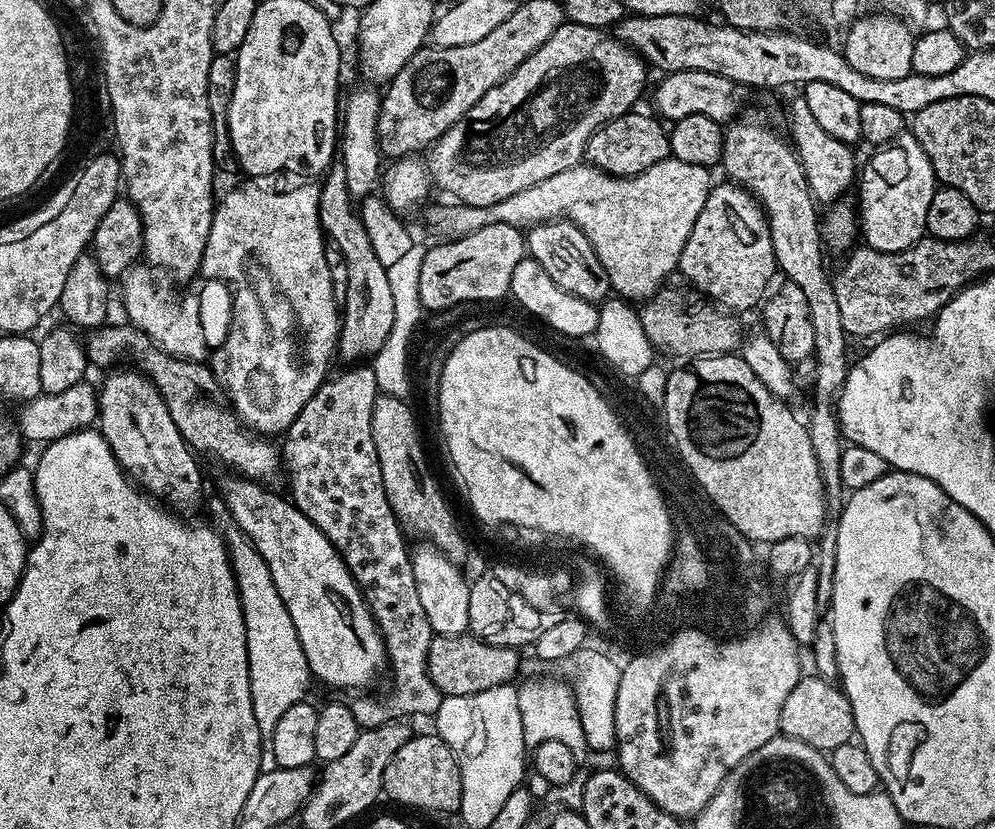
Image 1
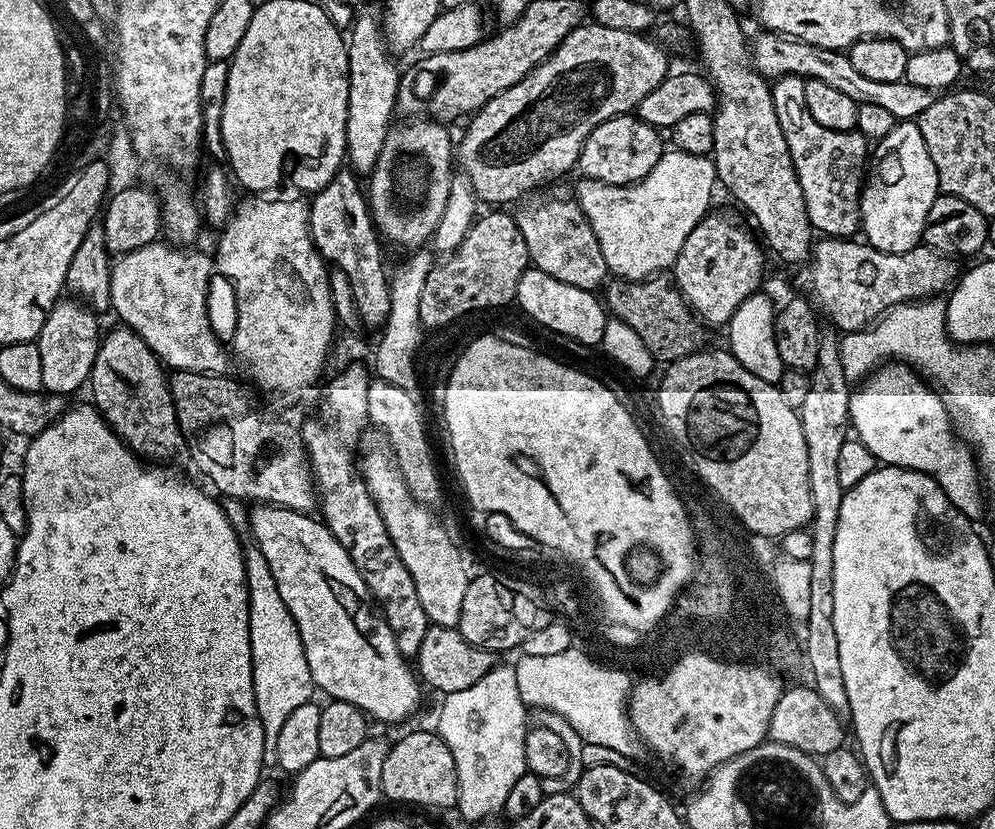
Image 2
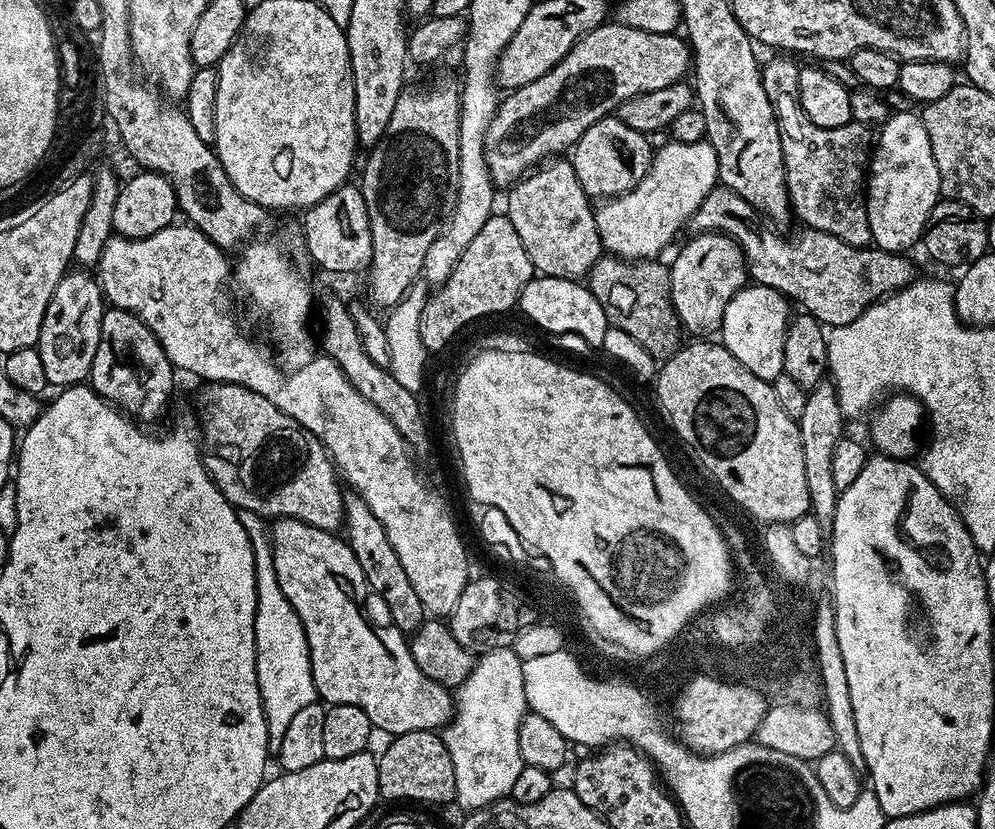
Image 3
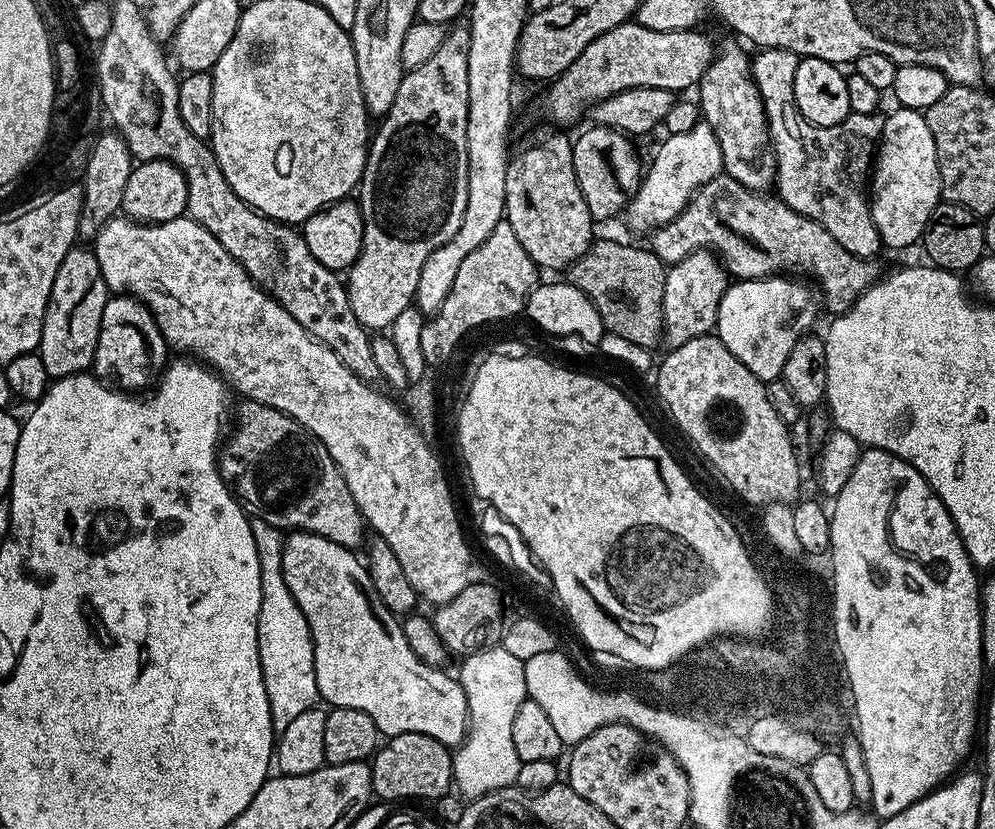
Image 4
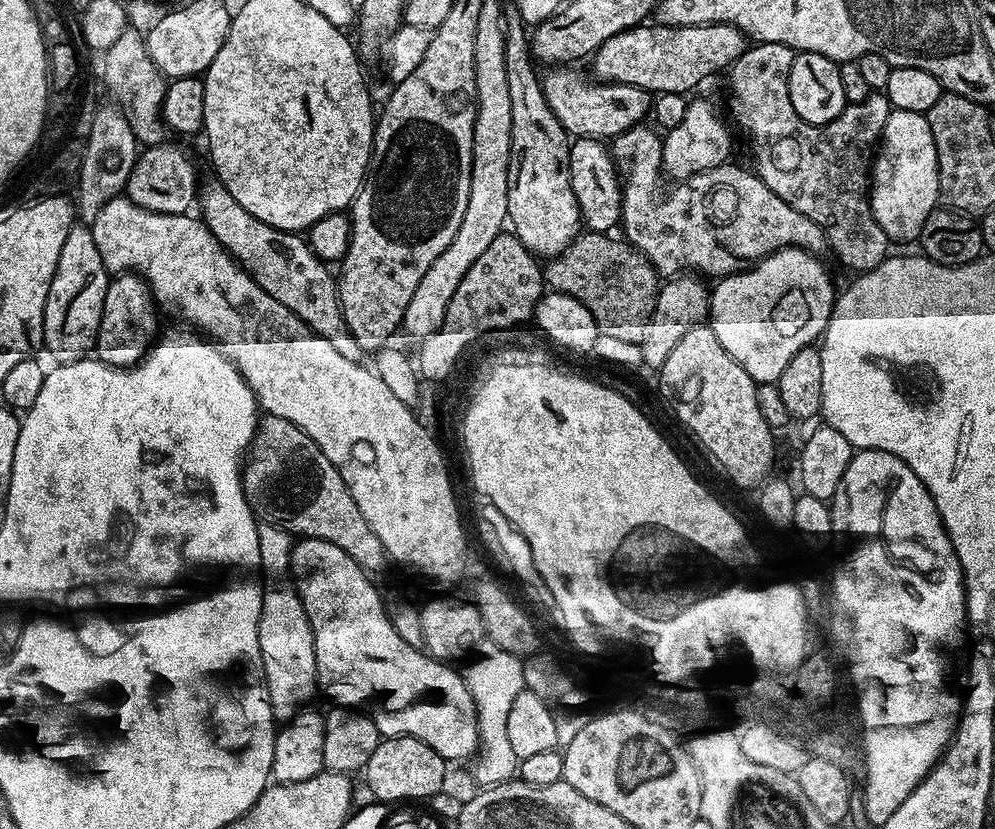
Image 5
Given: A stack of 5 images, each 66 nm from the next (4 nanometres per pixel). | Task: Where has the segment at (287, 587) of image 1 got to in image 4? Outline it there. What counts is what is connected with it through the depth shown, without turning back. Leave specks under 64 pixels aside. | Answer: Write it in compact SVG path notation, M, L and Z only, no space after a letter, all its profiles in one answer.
M292 530L284 536L282 574L286 578L286 586L290 586L290 594L294 594L294 602L298 602L298 610L302 610L302 614L306 614L306 622L310 626L310 634L312 635L312 644L314 646L314 674L318 682L320 700L332 708L353 708L354 710L362 710L366 714L370 714L370 718L376 724L377 733L384 735L385 732L385 737L388 738L398 734L413 732L414 734L426 734L430 738L434 738L438 742L449 746L460 745L468 731L468 707L466 706L466 694L462 690L459 679L455 675L447 676L443 667L431 668L429 664L422 662L418 658L418 654L414 654L414 650L410 650L401 621L393 616L392 611L382 602L382 598L374 595L372 580L368 576L365 561L361 557L359 560L356 555L357 553L353 549L338 546L338 542L330 542L330 538L319 536L313 532Z

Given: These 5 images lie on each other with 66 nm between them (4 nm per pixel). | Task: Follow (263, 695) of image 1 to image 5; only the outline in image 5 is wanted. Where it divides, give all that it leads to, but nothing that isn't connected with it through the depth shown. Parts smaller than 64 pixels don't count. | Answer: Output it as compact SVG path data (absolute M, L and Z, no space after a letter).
M263 522L257 523L256 529L264 590L262 614L258 622L258 642L264 663L264 680L268 684L272 717L277 722L287 722L295 718L296 713L307 705L304 703L318 692L314 634L306 618L300 595L296 592L296 585L289 579L293 536L278 526L270 526Z

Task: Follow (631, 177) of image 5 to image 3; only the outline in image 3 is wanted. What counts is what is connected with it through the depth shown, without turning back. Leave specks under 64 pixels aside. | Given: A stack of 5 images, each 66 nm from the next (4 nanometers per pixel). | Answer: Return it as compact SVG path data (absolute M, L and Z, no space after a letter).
M723 186L714 187L706 194L690 224L696 227L697 233L720 232L731 238L743 250L749 277L755 283L778 290L789 301L797 300L807 315L829 329L854 322L872 304L905 288L918 276L907 255L883 252L875 246L855 248L822 230L805 227L796 241L787 240L761 219L746 198Z

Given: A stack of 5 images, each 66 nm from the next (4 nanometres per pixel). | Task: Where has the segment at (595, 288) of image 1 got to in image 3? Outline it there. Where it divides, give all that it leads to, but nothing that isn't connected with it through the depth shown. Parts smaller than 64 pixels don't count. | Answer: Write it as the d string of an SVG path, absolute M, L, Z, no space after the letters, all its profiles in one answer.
M549 158L543 161L523 178L517 180L507 196L507 218L514 226L514 230L518 230L518 238L522 238L522 246L526 246L526 254L530 258L533 269L541 276L567 280L579 281L587 277L588 271L600 261L602 245L593 201L582 190L582 182L578 182L578 174L574 174L571 159Z

